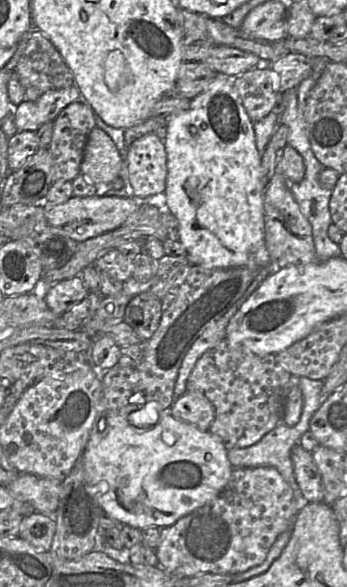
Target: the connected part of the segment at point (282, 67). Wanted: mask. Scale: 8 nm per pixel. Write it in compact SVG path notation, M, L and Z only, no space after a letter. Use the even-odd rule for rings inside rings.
M289 53L270 64L270 69L279 76L279 93L297 87L312 73L312 58L299 54Z

